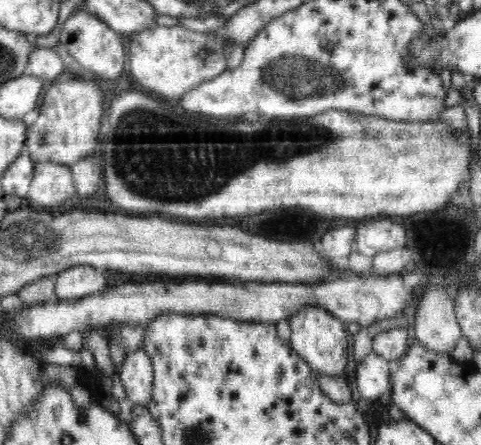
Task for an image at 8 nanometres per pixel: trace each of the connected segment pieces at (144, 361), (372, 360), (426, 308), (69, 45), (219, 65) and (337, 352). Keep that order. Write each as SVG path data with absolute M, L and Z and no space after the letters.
M141 348L128 352L117 371L131 404L147 405L153 394L153 366L148 353Z
M374 350L357 363L355 380L363 399L378 401L390 393L391 373L388 364L390 361L380 357Z
M425 284L423 289L423 295L415 302L416 343L439 353L450 353L462 337L460 323L456 320L456 313L454 312L453 296L446 293L446 290L440 286Z
M80 9L70 14L64 22L59 40L67 50L70 50L70 55L74 56L86 70L90 70L92 74L100 78L116 80L126 62L126 52L124 52L124 44L120 35L116 30L108 28L100 17L92 17L92 13L86 13L84 9Z
M156 24L138 31L128 48L132 78L146 90L166 98L182 98L188 90L226 70L224 44L208 32L192 31L181 25L160 27Z
M308 305L302 312L294 314L288 320L291 328L291 347L302 357L312 369L322 375L342 377L348 362L348 334L344 322L332 316L326 309L318 305Z

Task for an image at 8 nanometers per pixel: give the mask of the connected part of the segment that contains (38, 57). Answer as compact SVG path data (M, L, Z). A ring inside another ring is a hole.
M48 46L34 47L29 54L25 73L44 80L48 85L62 74L64 67L56 49Z

